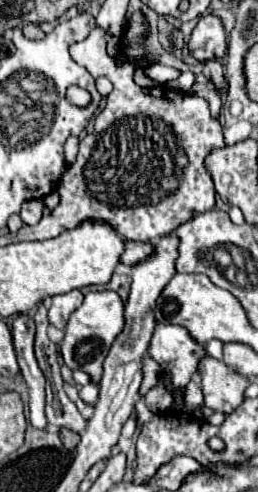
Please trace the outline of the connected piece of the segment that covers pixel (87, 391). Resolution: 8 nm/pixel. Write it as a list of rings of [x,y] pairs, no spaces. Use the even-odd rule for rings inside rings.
[[[86,384],[80,388],[80,398],[86,402],[86,404],[96,404],[98,402],[98,386],[96,384]]]

